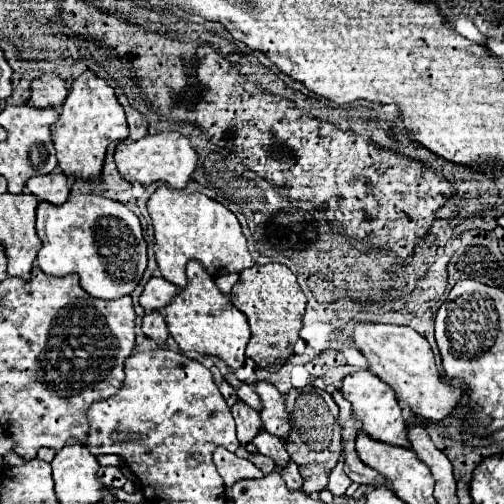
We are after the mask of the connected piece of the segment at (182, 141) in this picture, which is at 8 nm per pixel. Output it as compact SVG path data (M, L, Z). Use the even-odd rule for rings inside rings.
M161 131L155 135L145 135L139 141L121 141L115 149L115 163L127 181L139 181L141 185L165 181L173 189L183 189L195 169L197 153L185 135L177 131Z

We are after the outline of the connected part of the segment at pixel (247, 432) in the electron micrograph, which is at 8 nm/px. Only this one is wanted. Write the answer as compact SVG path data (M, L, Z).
M237 401L233 407L233 417L235 417L235 423L237 423L237 439L239 443L251 451L251 453L257 453L257 447L251 443L253 437L263 429L263 423L261 423L261 417L259 417L259 411L251 409L247 403L243 401Z

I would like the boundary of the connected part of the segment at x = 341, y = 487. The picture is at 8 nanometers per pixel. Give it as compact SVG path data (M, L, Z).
M343 459L339 461L339 465L333 467L331 475L329 475L329 485L327 489L333 493L333 495L345 495L345 489L351 485L351 479L343 473Z

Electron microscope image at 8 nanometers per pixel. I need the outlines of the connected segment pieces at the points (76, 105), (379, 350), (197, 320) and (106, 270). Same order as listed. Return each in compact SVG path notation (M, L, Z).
M85 71L73 79L67 99L61 105L61 115L49 129L55 141L59 169L65 175L75 175L81 179L99 177L109 143L127 139L129 135L125 111L119 105L113 87L93 71Z
M357 321L353 327L353 341L355 341L357 349L369 361L369 369L395 389L397 399L403 401L405 405L409 405L413 415L423 417L423 419L441 421L461 401L463 391L447 385L439 377L433 351L429 347L429 343L425 341L425 337L421 337L415 329L403 327L403 325Z
M189 261L185 289L181 289L181 293L177 293L177 297L173 297L173 301L163 311L169 335L177 341L183 353L211 353L233 369L243 365L245 347L251 337L247 317L239 309L235 309L225 293L219 291L215 279L205 273L205 267L199 261Z
M71 195L63 205L41 201L37 207L37 235L43 243L37 253L41 271L55 277L77 273L81 287L97 299L129 295L147 267L147 247L137 215L123 203L101 195Z

